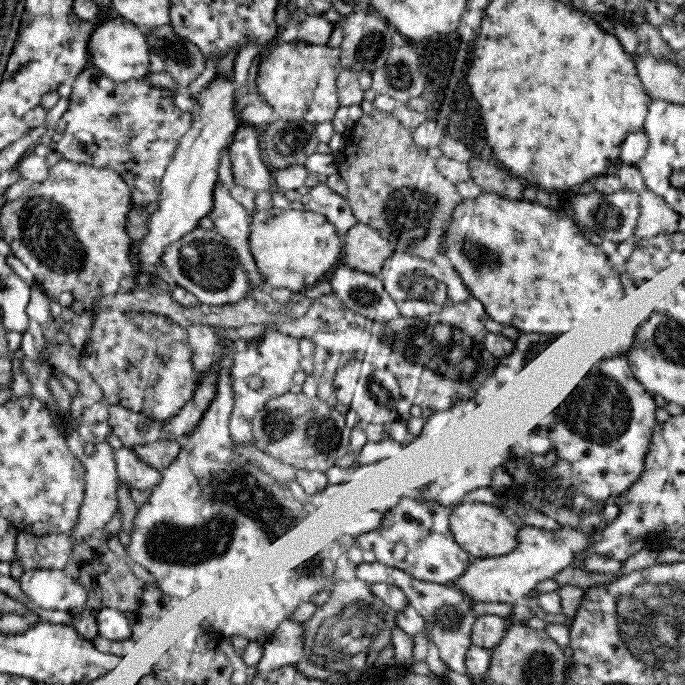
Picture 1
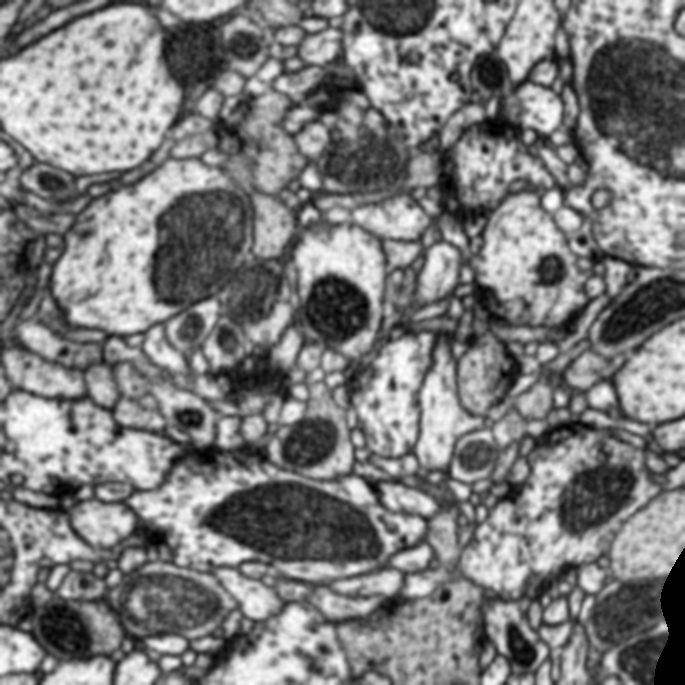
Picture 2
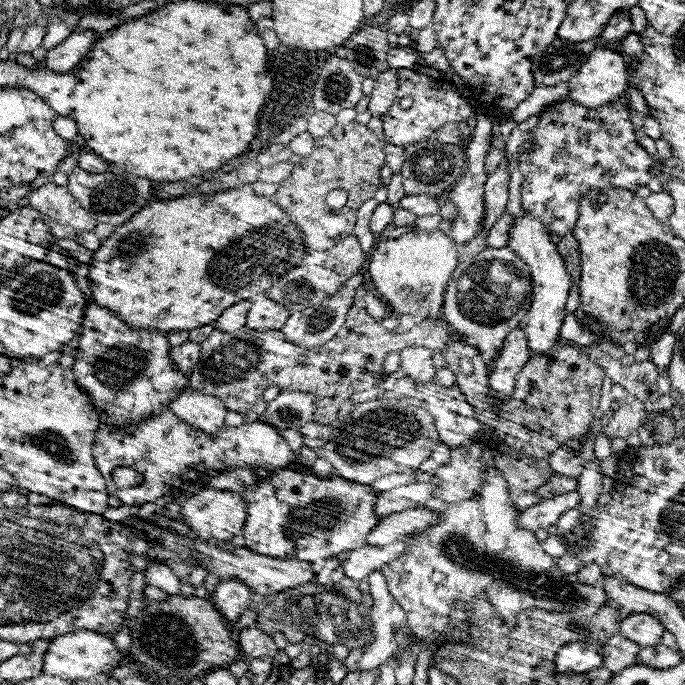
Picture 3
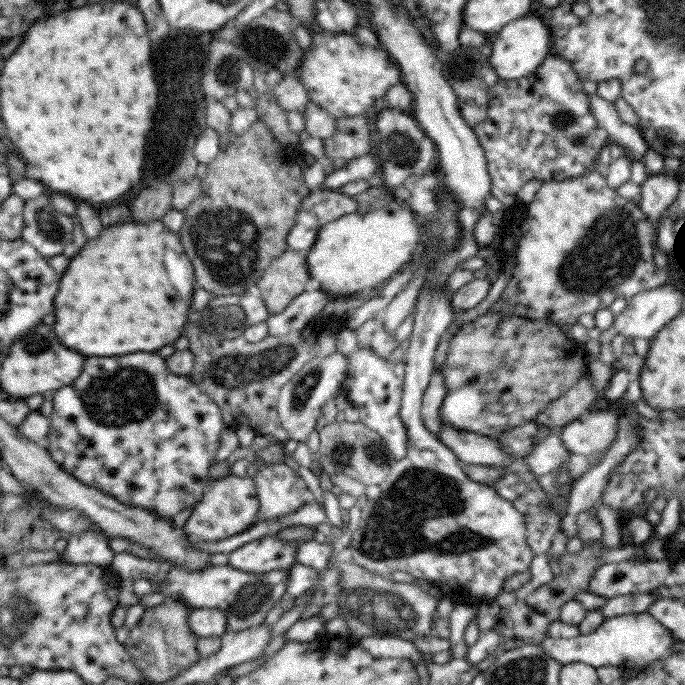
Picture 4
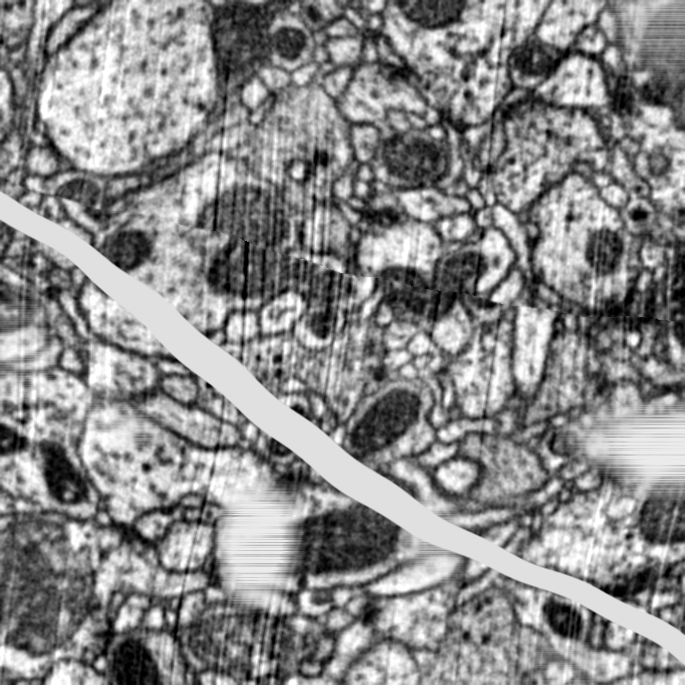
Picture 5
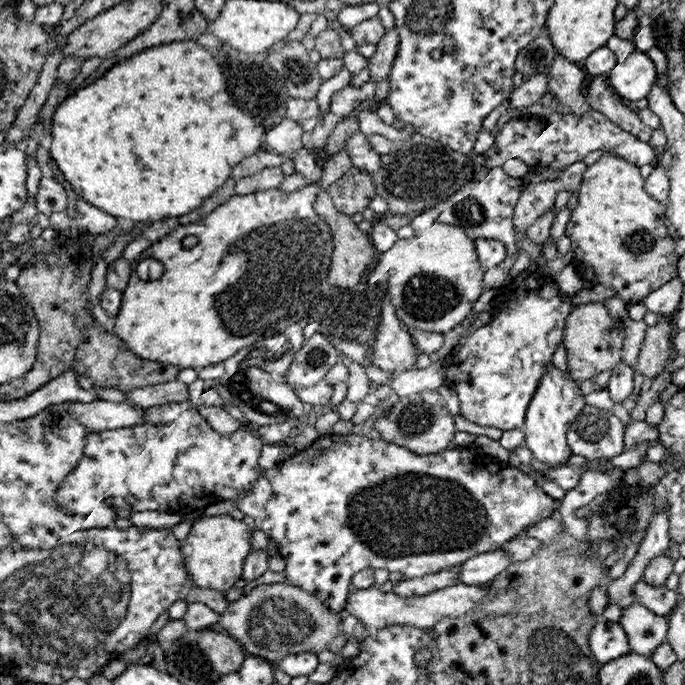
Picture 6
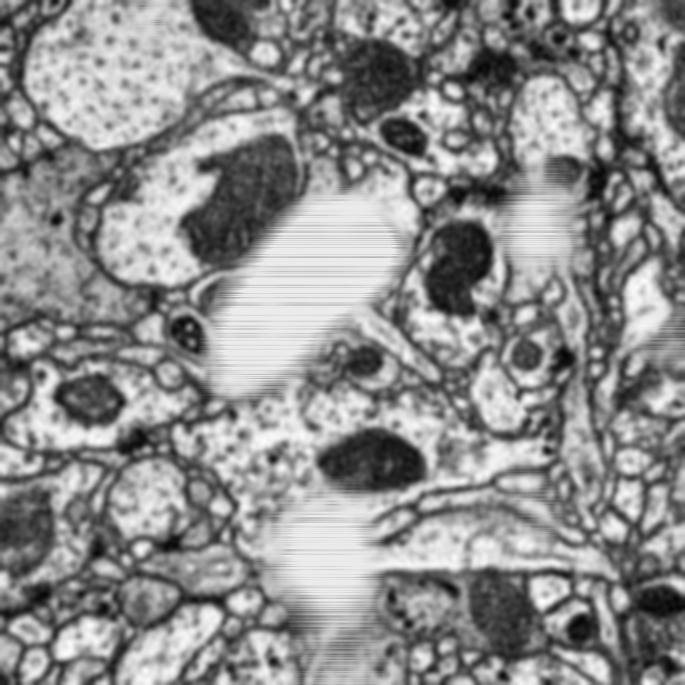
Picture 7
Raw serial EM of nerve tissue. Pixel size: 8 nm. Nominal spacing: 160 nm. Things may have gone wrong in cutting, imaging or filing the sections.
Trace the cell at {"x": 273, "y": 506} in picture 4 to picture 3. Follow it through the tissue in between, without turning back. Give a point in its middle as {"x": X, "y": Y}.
{"x": 202, "y": 411}

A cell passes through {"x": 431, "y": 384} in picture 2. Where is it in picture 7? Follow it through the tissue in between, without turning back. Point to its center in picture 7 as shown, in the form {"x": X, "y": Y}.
{"x": 502, "y": 411}

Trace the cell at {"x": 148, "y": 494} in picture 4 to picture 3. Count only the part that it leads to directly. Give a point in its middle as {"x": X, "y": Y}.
{"x": 128, "y": 375}

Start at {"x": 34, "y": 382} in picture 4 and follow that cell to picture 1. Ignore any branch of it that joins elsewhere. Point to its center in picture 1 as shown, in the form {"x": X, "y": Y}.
{"x": 667, "y": 359}

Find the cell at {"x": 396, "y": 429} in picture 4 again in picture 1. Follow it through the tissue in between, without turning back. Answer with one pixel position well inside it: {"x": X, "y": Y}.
{"x": 266, "y": 370}

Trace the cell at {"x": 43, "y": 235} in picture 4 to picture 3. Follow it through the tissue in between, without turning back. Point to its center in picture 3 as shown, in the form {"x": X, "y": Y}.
{"x": 111, "y": 197}

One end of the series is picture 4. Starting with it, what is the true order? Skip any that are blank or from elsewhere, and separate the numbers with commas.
4, 1, 3, 5, 2, 6, 7

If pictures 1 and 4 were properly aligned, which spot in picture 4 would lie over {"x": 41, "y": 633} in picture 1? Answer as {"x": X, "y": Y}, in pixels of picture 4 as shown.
{"x": 646, "y": 615}

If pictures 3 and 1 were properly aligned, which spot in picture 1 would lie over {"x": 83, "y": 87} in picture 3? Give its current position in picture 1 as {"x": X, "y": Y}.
{"x": 621, "y": 94}

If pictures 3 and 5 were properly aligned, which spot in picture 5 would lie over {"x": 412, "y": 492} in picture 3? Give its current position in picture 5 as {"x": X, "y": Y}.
{"x": 413, "y": 486}

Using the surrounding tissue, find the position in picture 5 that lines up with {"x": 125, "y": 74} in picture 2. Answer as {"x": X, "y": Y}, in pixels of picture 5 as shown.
{"x": 177, "y": 52}

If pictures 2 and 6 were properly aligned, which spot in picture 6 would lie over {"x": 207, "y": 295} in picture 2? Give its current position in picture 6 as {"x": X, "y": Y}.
{"x": 272, "y": 327}

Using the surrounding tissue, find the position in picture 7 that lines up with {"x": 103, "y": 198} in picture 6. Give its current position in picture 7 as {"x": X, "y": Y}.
{"x": 64, "y": 125}

